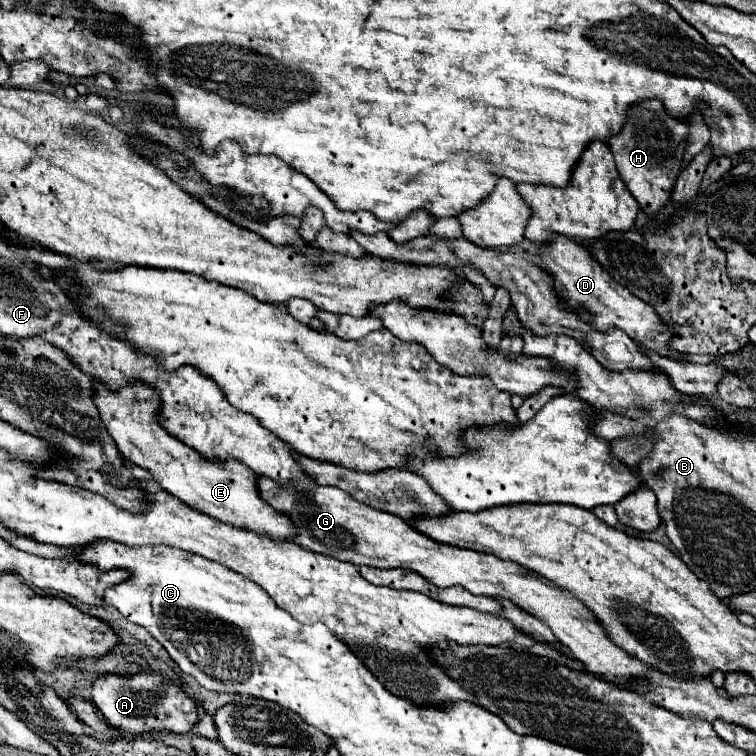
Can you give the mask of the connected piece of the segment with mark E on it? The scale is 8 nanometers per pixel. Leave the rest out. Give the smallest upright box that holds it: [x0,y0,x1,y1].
[95,382,297,540]

